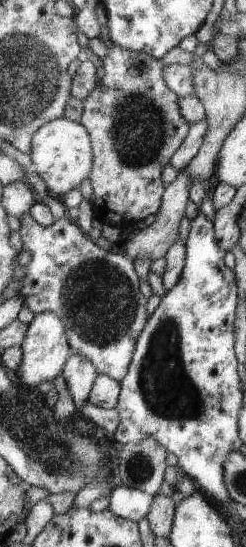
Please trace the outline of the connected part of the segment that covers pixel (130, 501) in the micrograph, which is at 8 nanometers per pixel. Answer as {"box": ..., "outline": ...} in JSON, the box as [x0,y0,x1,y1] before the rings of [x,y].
{"box":[109,487,154,523],"outline":[[[116,487],[109,495],[109,511],[117,517],[133,520],[138,523],[152,506],[154,496],[140,489]]]}

